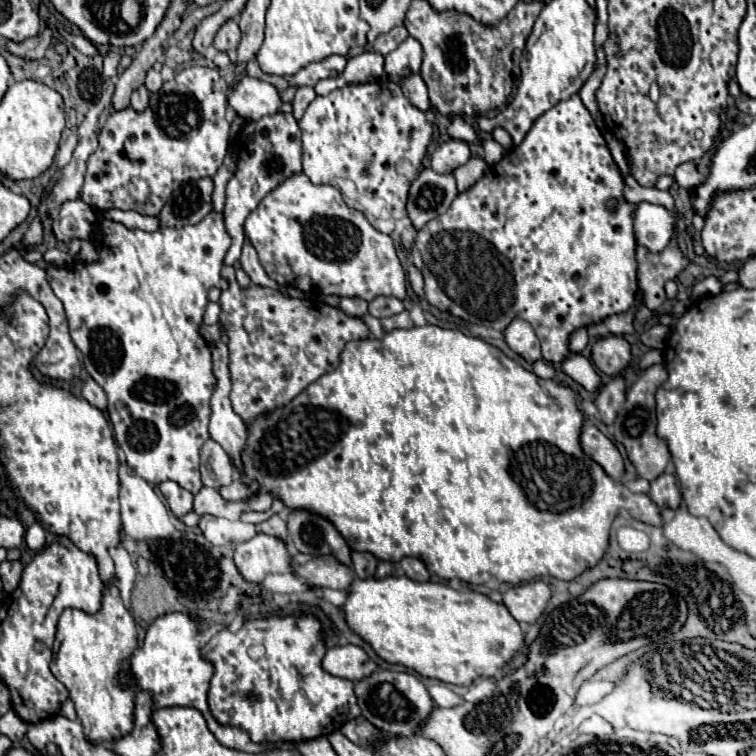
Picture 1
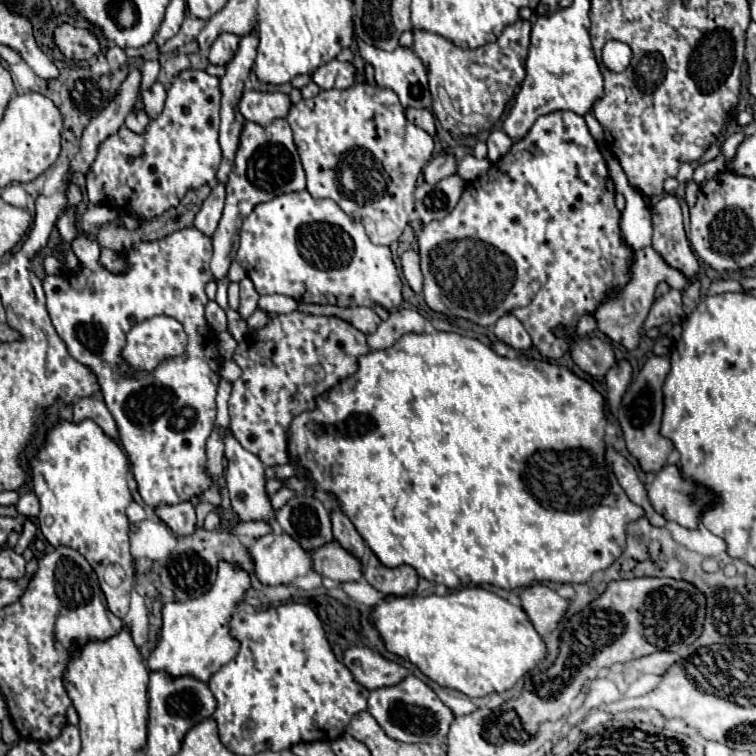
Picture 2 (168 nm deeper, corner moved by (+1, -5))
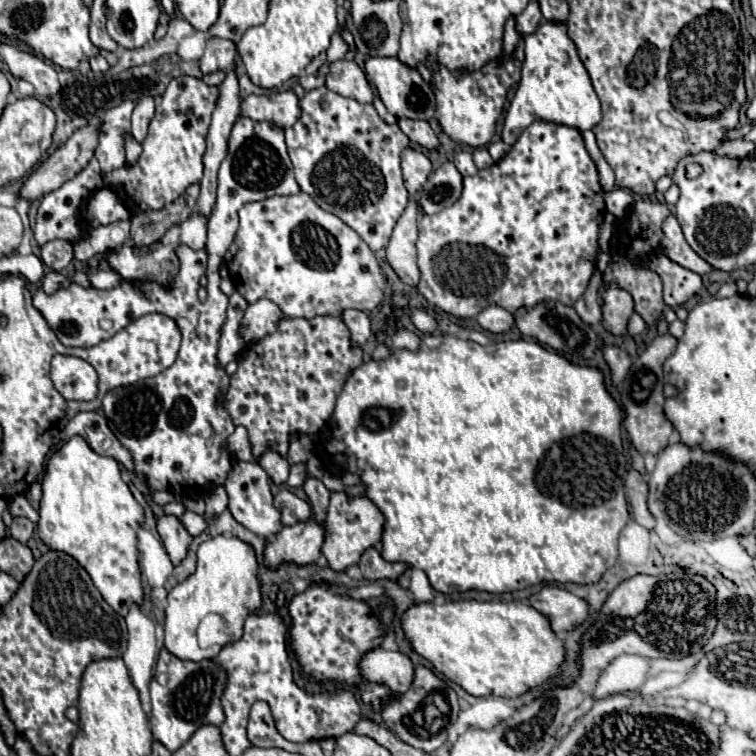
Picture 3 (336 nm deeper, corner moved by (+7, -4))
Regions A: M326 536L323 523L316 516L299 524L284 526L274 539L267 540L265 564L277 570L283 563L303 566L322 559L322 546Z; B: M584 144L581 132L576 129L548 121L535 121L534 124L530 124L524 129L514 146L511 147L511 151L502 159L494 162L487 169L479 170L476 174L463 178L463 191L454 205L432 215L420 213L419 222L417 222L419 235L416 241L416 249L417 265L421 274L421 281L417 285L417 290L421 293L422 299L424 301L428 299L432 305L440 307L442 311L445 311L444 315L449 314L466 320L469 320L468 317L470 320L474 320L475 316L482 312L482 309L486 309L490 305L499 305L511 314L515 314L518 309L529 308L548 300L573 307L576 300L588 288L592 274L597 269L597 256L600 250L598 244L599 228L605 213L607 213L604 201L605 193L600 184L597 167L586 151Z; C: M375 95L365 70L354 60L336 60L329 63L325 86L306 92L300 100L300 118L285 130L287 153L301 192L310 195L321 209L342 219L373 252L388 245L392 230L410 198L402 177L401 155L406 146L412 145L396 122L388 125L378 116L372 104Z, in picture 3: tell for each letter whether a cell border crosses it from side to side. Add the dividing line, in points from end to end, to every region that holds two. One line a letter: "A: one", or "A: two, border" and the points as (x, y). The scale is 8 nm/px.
A: one
B: one
C: two, border (324, 86), (339, 94), (353, 98), (362, 104), (371, 104)

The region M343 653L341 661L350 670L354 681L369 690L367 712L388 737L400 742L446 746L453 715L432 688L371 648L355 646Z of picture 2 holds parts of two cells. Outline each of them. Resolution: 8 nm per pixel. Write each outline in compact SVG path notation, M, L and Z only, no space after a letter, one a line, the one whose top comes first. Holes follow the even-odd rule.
M355 646L345 649L343 653L342 663L350 670L354 681L366 690L399 685L407 677L407 669L382 657L371 648Z
M409 672L399 685L369 691L367 712L388 737L407 743L446 746L447 735L453 721L452 711L443 704L435 691Z

